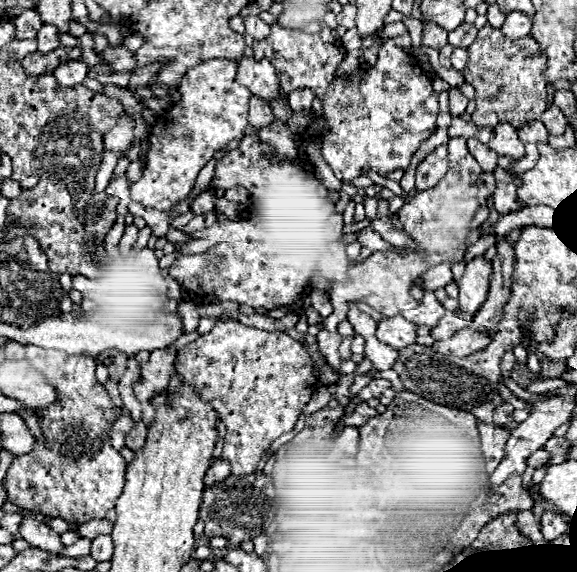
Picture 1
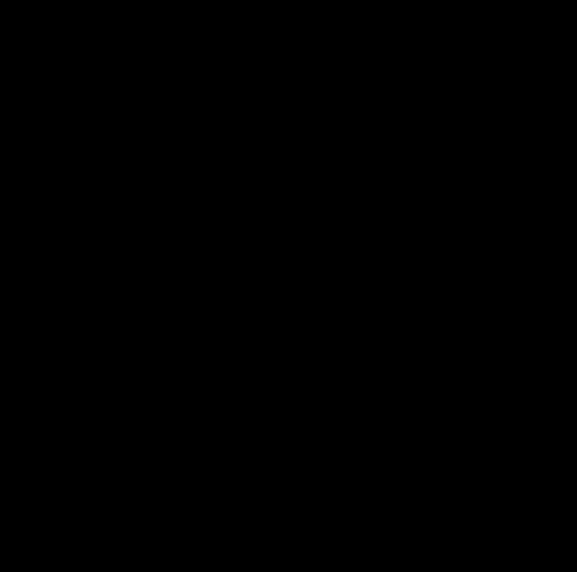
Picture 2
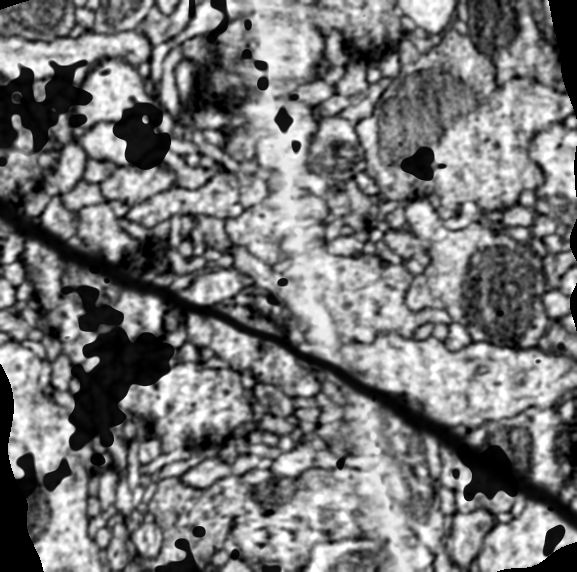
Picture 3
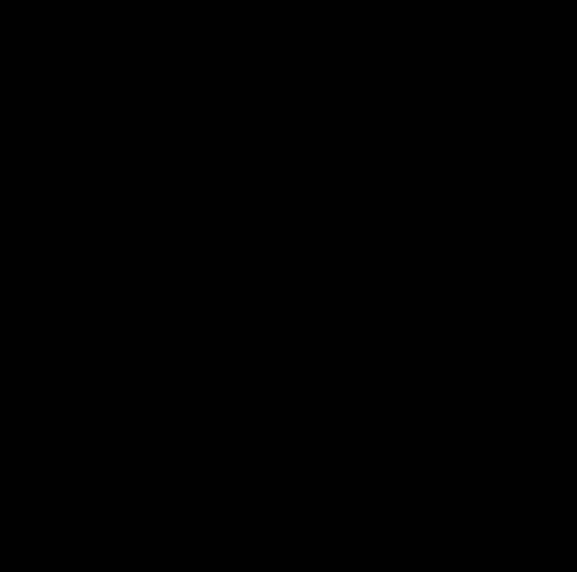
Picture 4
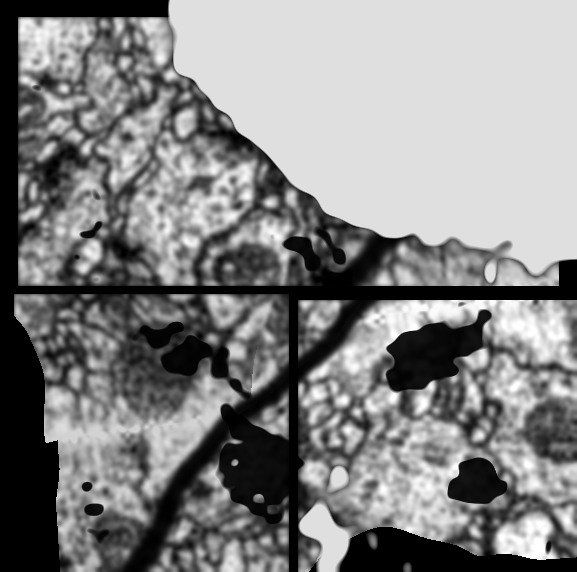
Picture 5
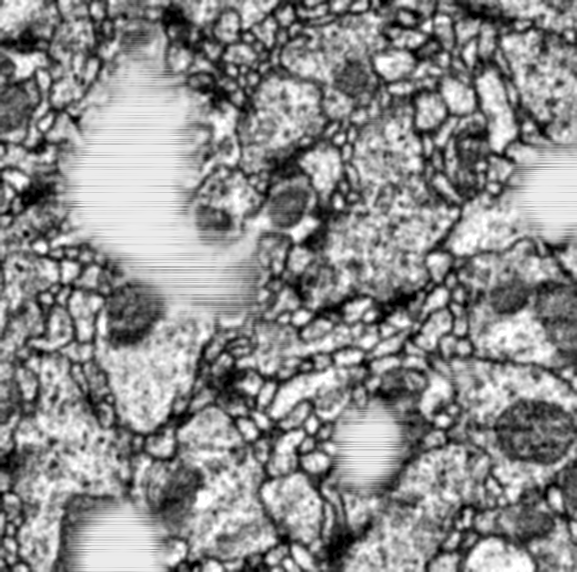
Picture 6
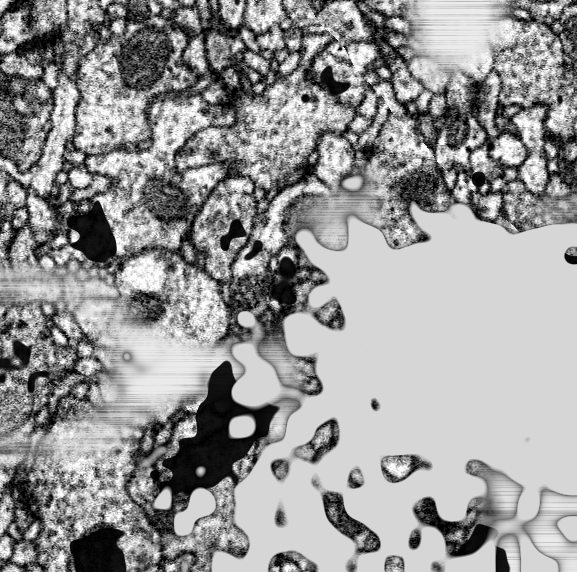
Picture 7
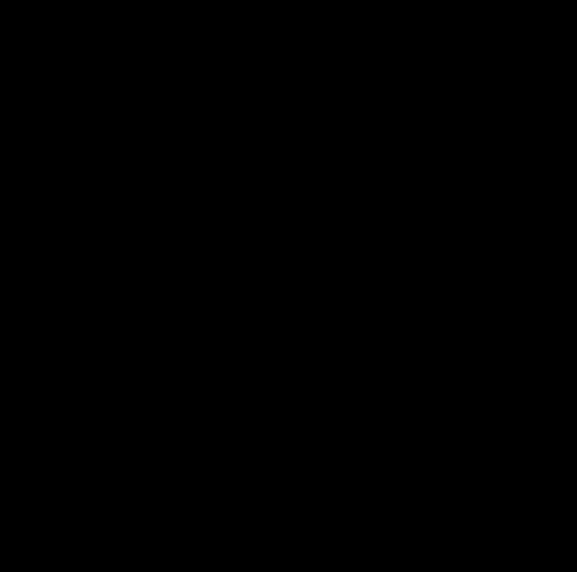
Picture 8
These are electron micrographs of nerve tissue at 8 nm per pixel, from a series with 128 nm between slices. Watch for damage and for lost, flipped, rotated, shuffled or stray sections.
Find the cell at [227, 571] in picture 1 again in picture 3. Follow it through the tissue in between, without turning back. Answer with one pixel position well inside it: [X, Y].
[556, 304]

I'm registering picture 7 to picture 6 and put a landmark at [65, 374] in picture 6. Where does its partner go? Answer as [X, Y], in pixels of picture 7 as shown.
[76, 385]

